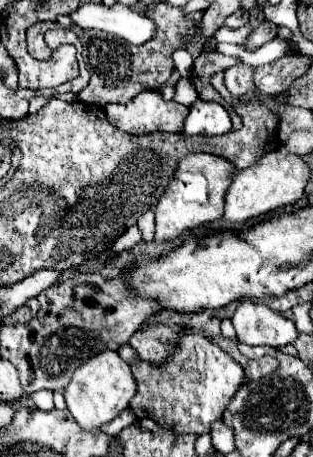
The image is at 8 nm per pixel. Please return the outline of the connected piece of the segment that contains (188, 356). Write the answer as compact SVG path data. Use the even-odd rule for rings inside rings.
M191 327L183 329L179 343L173 345L165 363L147 363L137 359L131 365L131 371L137 383L137 393L129 407L139 419L149 417L179 435L209 433L211 423L221 419L229 399L245 379L243 367L231 359L231 355L217 347L207 335L195 333Z

